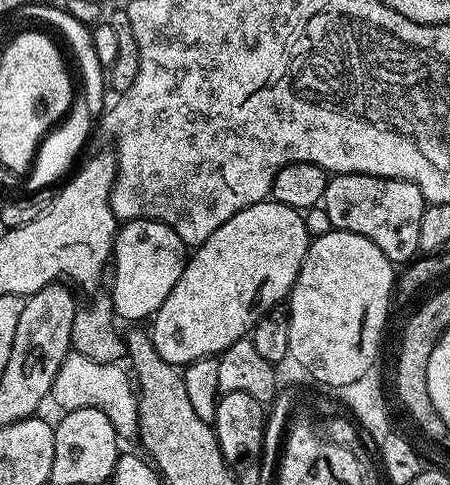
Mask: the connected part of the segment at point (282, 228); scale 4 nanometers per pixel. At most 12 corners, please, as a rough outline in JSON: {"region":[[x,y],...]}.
{"region":[[256,203],[188,256],[152,316],[181,369],[292,291],[304,214]]}

